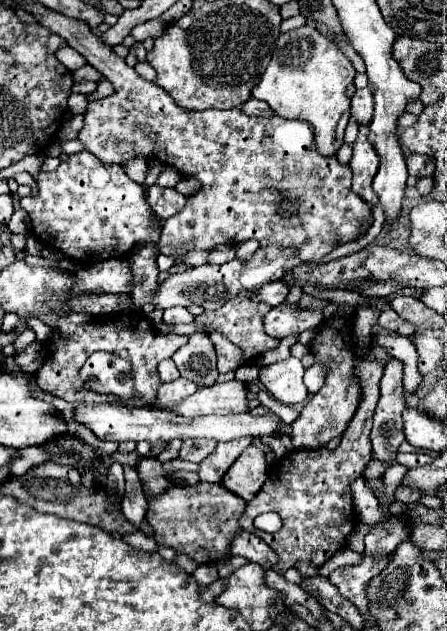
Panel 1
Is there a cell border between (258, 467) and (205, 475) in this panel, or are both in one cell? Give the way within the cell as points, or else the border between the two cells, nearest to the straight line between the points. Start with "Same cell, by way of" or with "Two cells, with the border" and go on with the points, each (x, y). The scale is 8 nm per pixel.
Two cells, with the border (222, 483), (228, 468), (251, 445)

